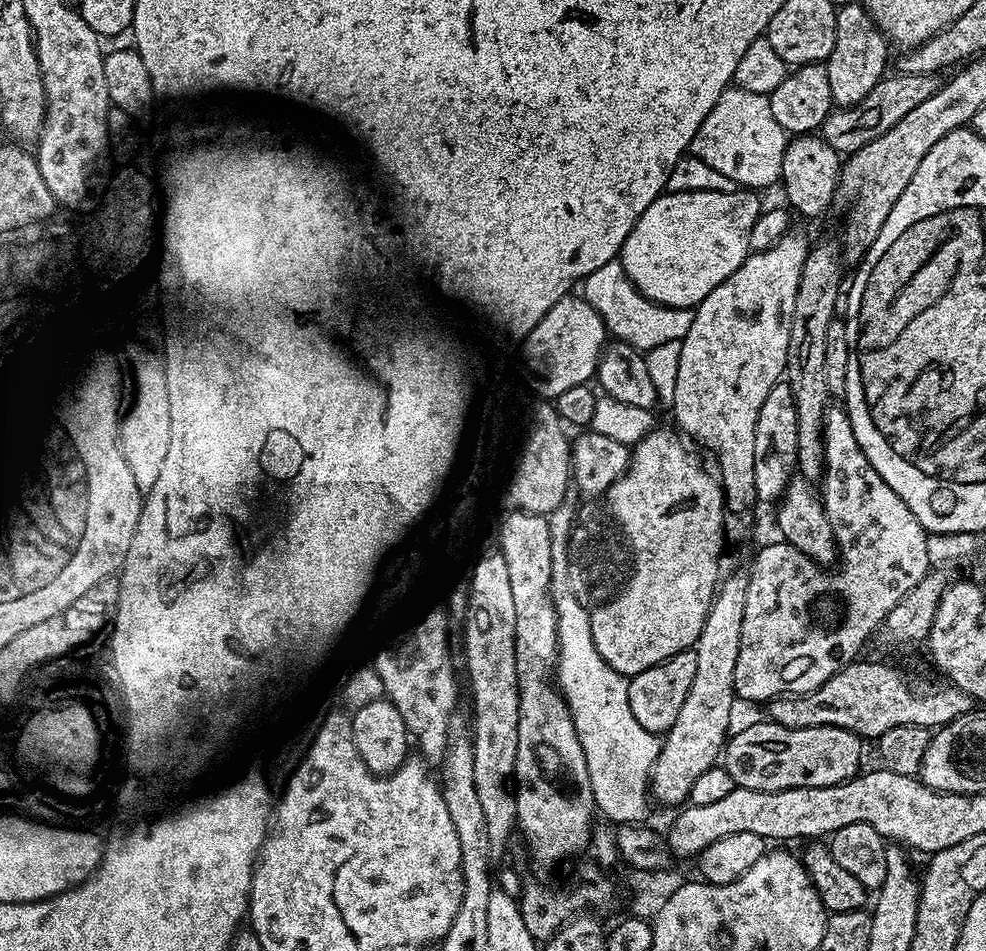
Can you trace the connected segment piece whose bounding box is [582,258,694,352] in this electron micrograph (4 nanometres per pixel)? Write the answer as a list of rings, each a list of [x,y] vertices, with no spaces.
[[[618,258],[600,266],[593,274],[585,277],[582,294],[603,317],[607,331],[617,341],[633,345],[643,352],[668,342],[683,340],[693,322],[693,309],[666,307],[643,295]]]

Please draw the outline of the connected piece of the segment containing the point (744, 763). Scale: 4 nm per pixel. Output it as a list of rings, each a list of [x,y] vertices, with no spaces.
[[[773,720],[756,722],[736,731],[725,743],[722,766],[737,787],[766,793],[784,789],[838,785],[862,768],[863,739],[842,727],[784,727]]]

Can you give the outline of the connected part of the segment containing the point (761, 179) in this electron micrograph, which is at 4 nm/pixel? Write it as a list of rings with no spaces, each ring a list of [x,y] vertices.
[[[729,86],[722,98],[714,102],[714,110],[706,114],[706,122],[698,126],[690,152],[707,166],[732,178],[741,189],[761,190],[780,180],[782,158],[788,149],[788,141],[789,137],[774,119],[767,96]]]

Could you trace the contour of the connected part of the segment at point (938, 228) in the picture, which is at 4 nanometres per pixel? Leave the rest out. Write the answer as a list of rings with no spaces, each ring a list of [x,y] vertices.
[[[952,204],[952,208],[940,208],[940,212],[928,212],[928,216],[923,216],[920,220],[912,220],[908,228],[900,228],[896,244],[891,244],[888,240],[888,248],[879,248],[879,256],[874,266],[868,268],[867,282],[861,289],[862,300],[859,307],[861,314],[871,316],[873,312],[890,304],[893,293],[896,293],[904,280],[915,272],[917,265],[924,264],[924,258],[929,252],[933,252],[936,241],[945,235],[947,227],[952,224],[944,220],[944,216],[948,216],[948,212],[960,212],[960,208],[968,208],[968,204]]]

